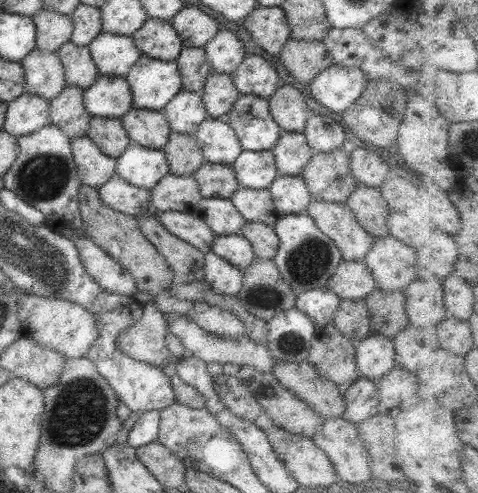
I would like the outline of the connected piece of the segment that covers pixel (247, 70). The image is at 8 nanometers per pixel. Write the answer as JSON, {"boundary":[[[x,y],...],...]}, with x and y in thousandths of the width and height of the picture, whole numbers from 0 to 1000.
{"boundary":[[[529,110],[513,112],[481,156],[502,191],[529,191],[556,201],[592,168],[563,128]]]}

